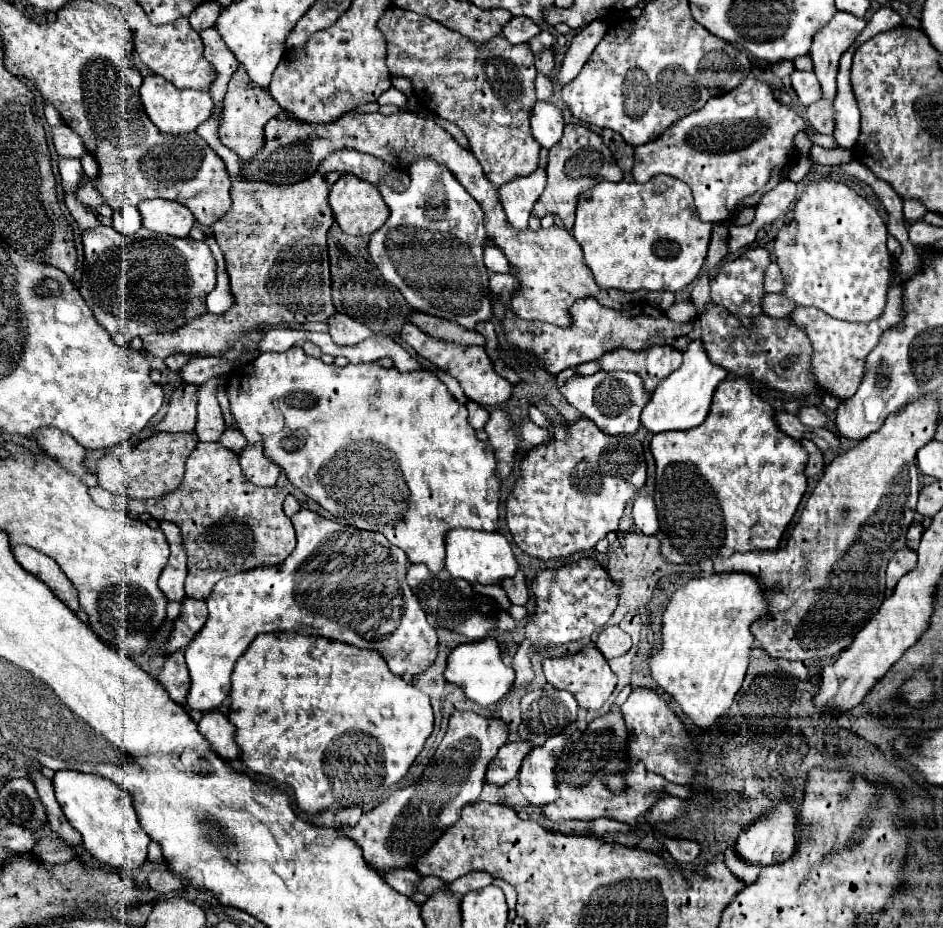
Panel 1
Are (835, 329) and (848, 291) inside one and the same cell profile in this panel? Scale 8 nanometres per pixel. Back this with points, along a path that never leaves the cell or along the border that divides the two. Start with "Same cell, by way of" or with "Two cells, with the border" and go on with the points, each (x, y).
Two cells, with the border (802, 306), (818, 308), (825, 312), (825, 314), (837, 318), (837, 320), (852, 323), (877, 321), (877, 318), (880, 318), (881, 314), (883, 314)

